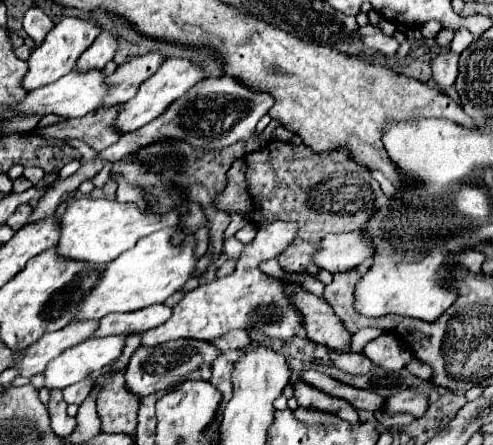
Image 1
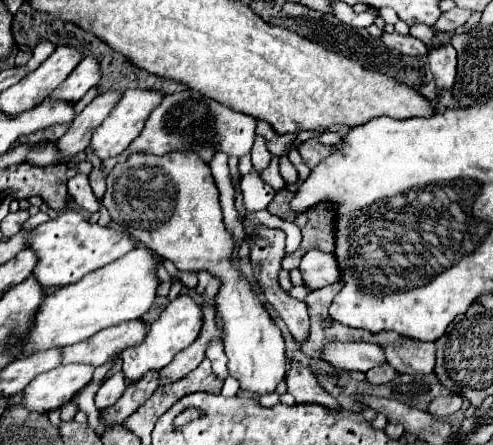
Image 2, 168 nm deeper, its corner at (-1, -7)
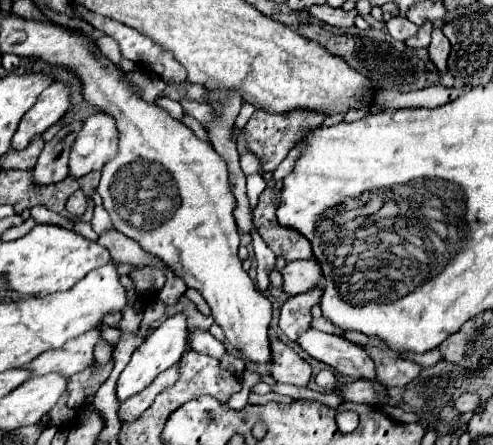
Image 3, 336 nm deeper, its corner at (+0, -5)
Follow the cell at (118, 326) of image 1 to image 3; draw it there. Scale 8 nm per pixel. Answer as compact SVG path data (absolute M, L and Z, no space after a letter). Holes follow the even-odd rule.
M90 330L88 334L82 334L80 338L68 340L62 348L48 350L28 362L24 368L32 372L32 378L44 376L50 372L58 372L66 378L72 374L88 368L94 362L94 346L100 340L98 330Z

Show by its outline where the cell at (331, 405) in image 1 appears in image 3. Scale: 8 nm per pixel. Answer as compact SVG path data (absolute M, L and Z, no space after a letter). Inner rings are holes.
M270 338L272 348L272 362L270 362L270 374L276 382L284 384L296 384L306 386L312 376L312 368L308 362L304 362L292 348L282 344L278 338Z

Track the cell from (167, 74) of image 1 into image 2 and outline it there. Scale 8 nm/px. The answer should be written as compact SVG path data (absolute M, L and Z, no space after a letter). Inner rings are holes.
M129 88L129 90L125 90L121 102L113 108L111 116L107 116L105 122L93 132L91 148L95 150L95 154L101 160L121 154L125 150L125 146L129 146L129 142L139 136L145 120L149 118L153 108L157 108L163 102L163 98L165 98L165 92L161 92L161 90L145 90L145 88Z

